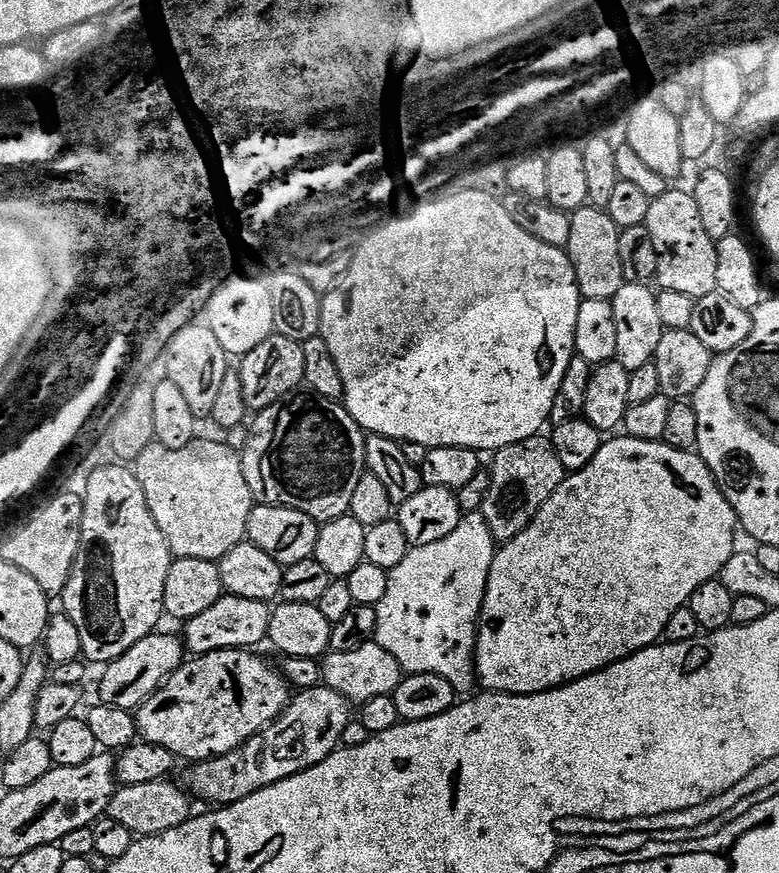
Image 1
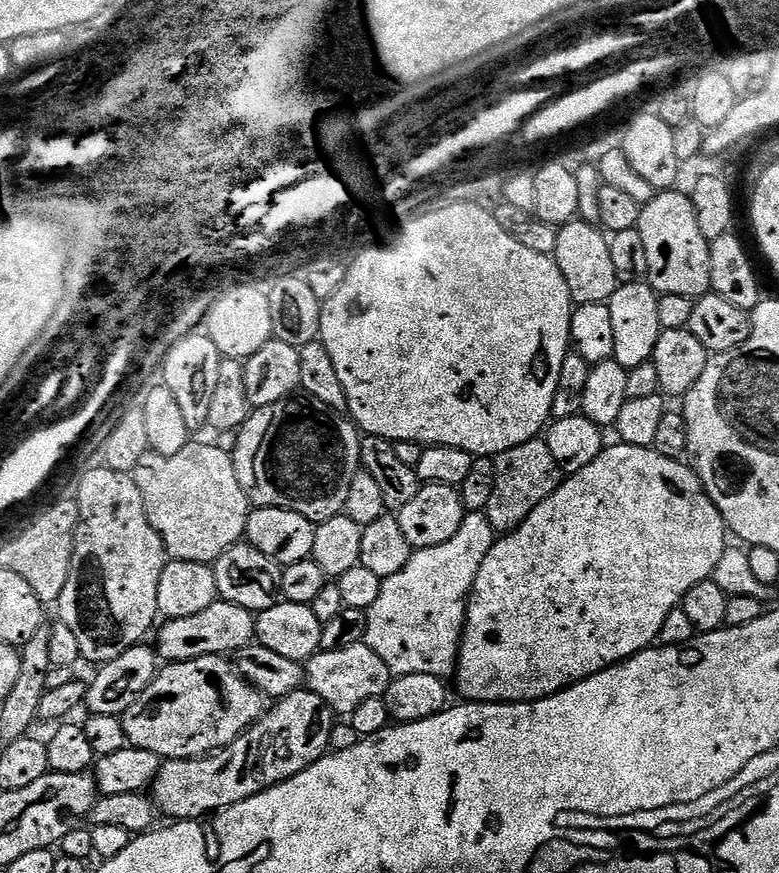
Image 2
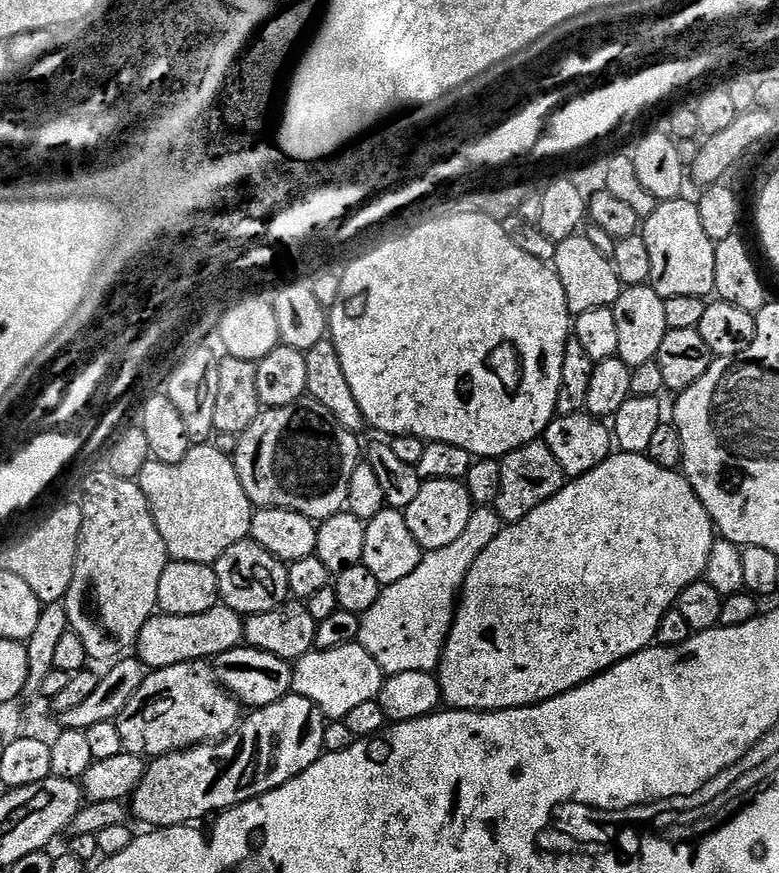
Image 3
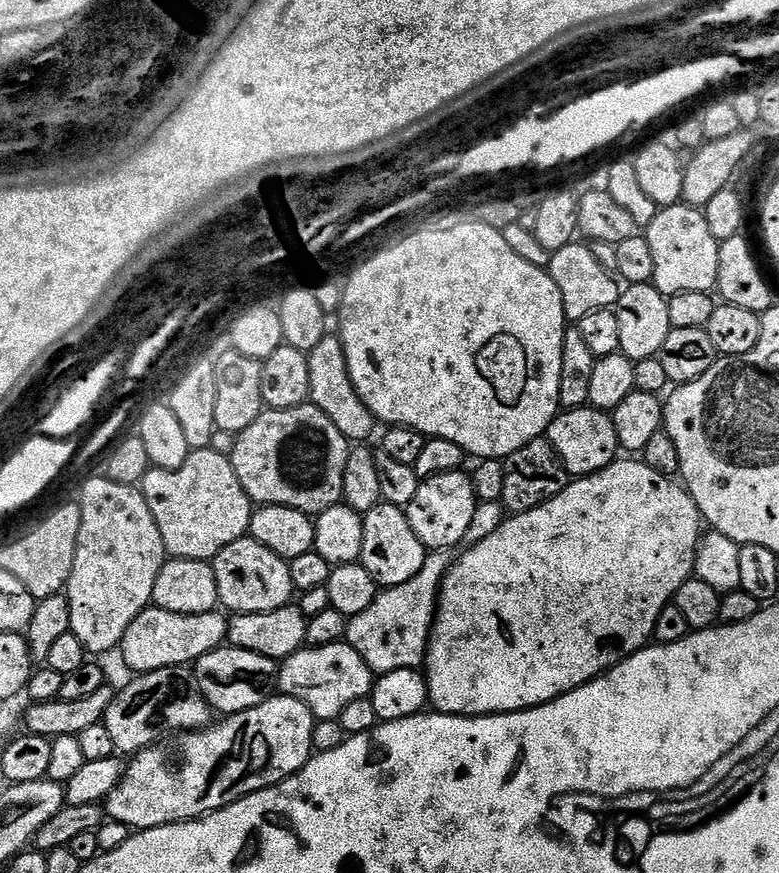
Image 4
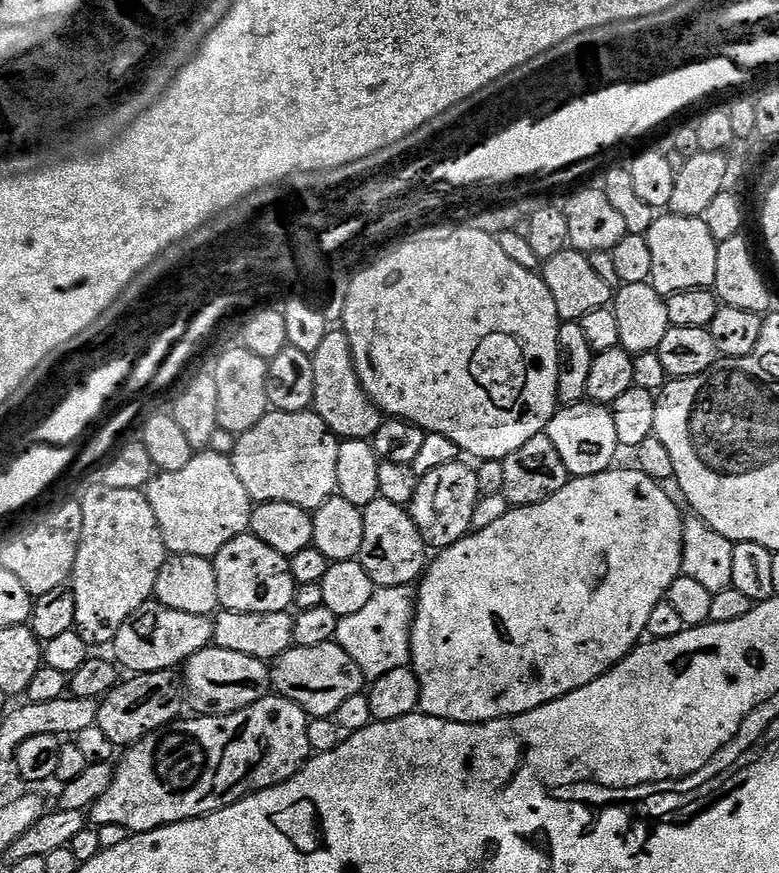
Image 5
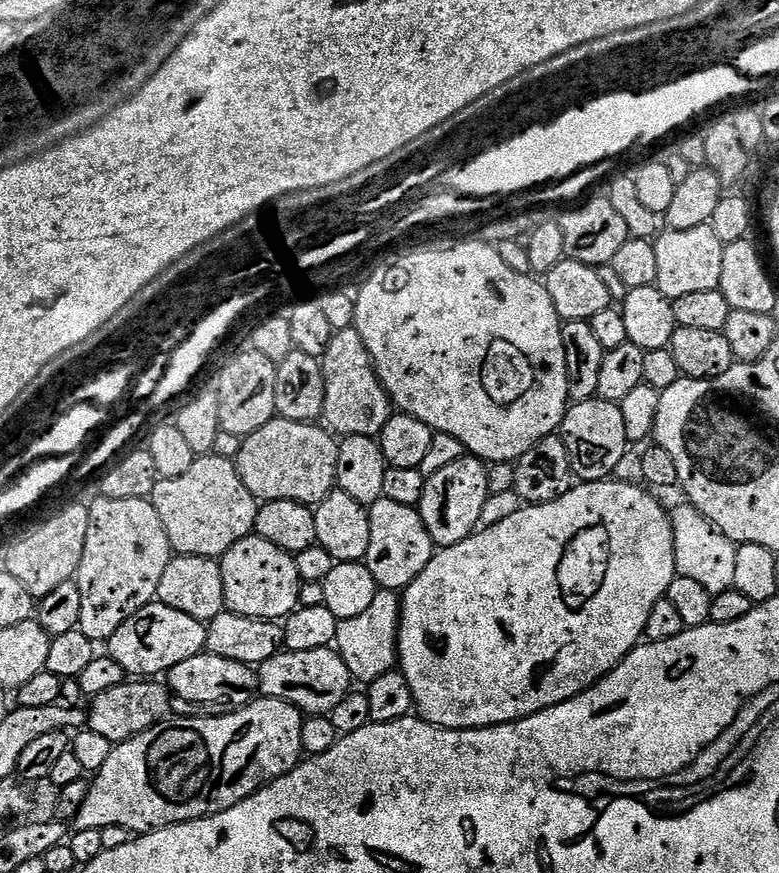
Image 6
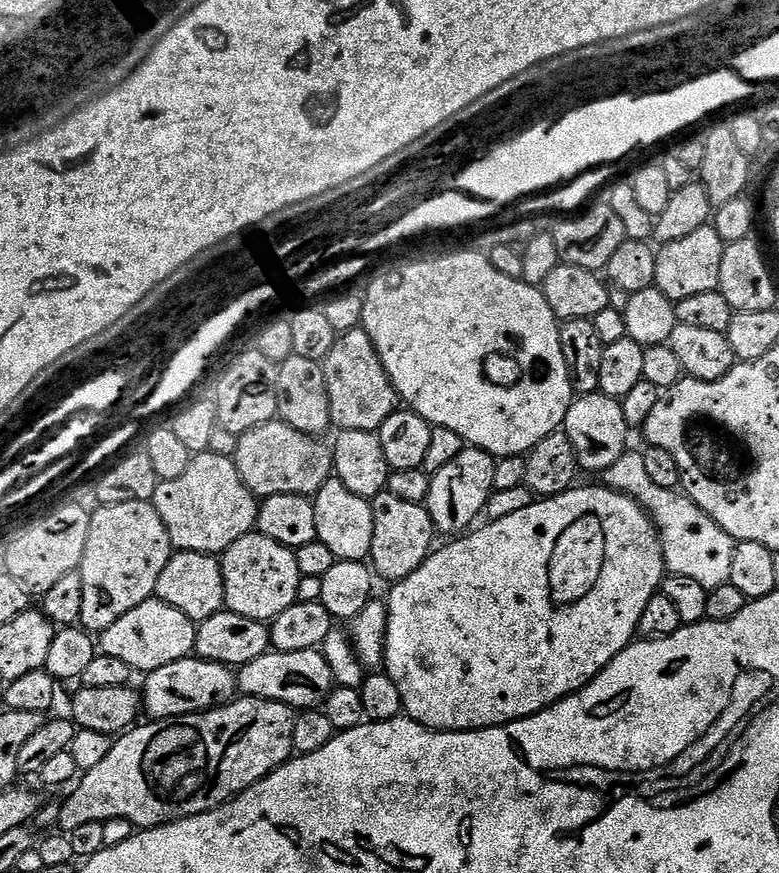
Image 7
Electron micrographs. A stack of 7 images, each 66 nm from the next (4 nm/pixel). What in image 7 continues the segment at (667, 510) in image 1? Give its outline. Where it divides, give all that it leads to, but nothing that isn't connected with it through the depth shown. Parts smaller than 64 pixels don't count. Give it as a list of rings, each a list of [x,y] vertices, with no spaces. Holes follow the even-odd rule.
[[[573,486],[570,491],[557,496],[537,499],[526,506],[526,510],[485,523],[481,532],[469,531],[445,543],[448,544],[445,548],[437,547],[422,567],[414,570],[414,574],[391,585],[392,593],[386,596],[389,624],[383,667],[386,675],[402,690],[404,712],[409,720],[417,720],[422,726],[438,732],[479,732],[481,728],[501,728],[504,724],[545,712],[559,700],[581,692],[619,652],[637,639],[642,614],[646,614],[650,598],[658,595],[666,579],[664,544],[652,517],[625,492],[616,492],[607,486],[580,487]]]

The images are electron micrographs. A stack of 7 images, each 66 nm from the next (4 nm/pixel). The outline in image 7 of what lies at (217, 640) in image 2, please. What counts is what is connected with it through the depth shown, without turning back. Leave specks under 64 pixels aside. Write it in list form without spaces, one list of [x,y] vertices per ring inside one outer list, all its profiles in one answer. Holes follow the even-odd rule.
[[[153,598],[142,602],[142,606],[134,606],[130,614],[122,614],[114,626],[99,633],[98,648],[103,655],[126,662],[133,673],[147,674],[162,666],[170,666],[170,662],[189,659],[196,650],[197,627],[197,621],[186,618],[182,610]]]

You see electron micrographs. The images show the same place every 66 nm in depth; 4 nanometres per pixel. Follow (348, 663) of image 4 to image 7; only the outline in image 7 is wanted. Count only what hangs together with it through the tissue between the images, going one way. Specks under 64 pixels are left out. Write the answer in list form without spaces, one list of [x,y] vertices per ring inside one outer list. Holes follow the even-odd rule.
[[[314,648],[293,652],[269,650],[262,658],[254,658],[254,662],[243,665],[238,672],[238,688],[244,696],[282,702],[293,710],[316,710],[327,705],[336,687],[330,663],[323,651]]]

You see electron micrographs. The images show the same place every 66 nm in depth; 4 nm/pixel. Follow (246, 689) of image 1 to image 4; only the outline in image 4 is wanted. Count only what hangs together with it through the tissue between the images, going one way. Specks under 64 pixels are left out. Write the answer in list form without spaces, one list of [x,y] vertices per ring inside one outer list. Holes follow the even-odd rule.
[[[183,667],[163,668],[153,672],[145,672],[137,675],[121,692],[117,691],[102,723],[106,726],[107,732],[111,735],[117,753],[135,754],[146,750],[151,744],[159,744],[181,732],[194,732],[207,728],[213,723],[213,708],[206,702],[206,698],[200,693],[200,685],[196,683],[193,673]]]

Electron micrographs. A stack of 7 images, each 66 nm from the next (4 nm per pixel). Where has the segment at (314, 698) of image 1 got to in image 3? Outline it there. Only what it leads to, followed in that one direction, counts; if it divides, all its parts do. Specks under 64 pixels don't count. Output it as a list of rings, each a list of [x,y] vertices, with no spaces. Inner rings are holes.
[[[295,694],[284,696],[265,708],[249,711],[241,719],[239,726],[222,740],[155,757],[147,765],[140,785],[130,797],[131,815],[137,816],[142,823],[148,824],[144,826],[151,826],[153,829],[179,828],[200,822],[196,820],[202,819],[203,816],[211,817],[233,808],[235,804],[266,794],[305,772],[315,760],[324,755],[325,723],[326,717],[322,710],[318,710],[318,706],[310,702],[310,698],[302,698]]]

